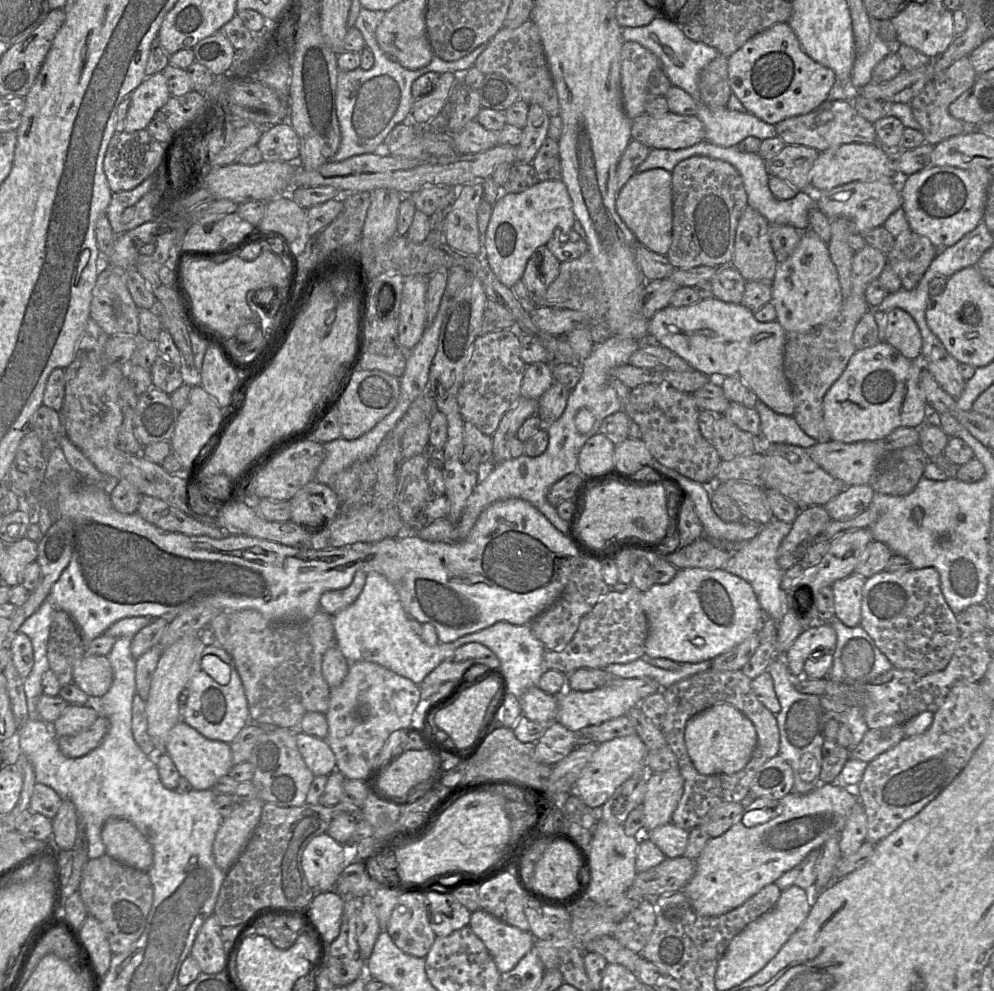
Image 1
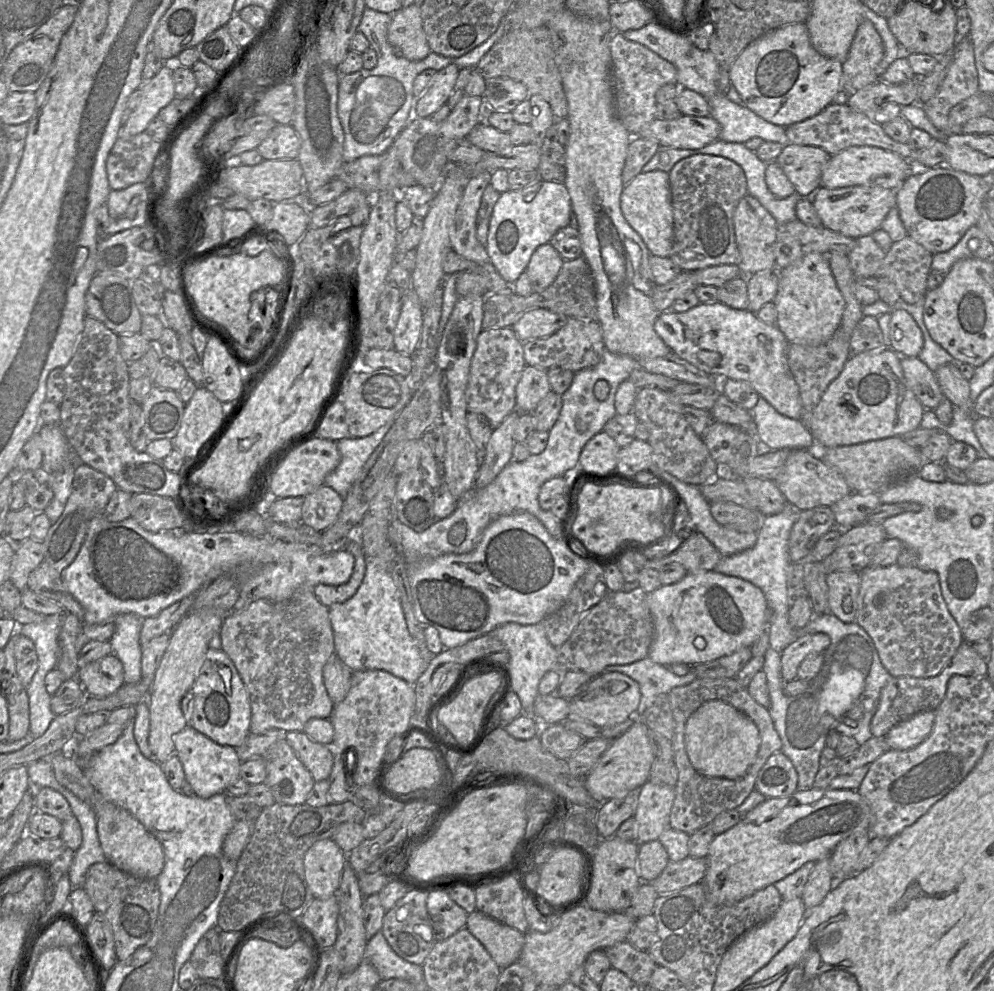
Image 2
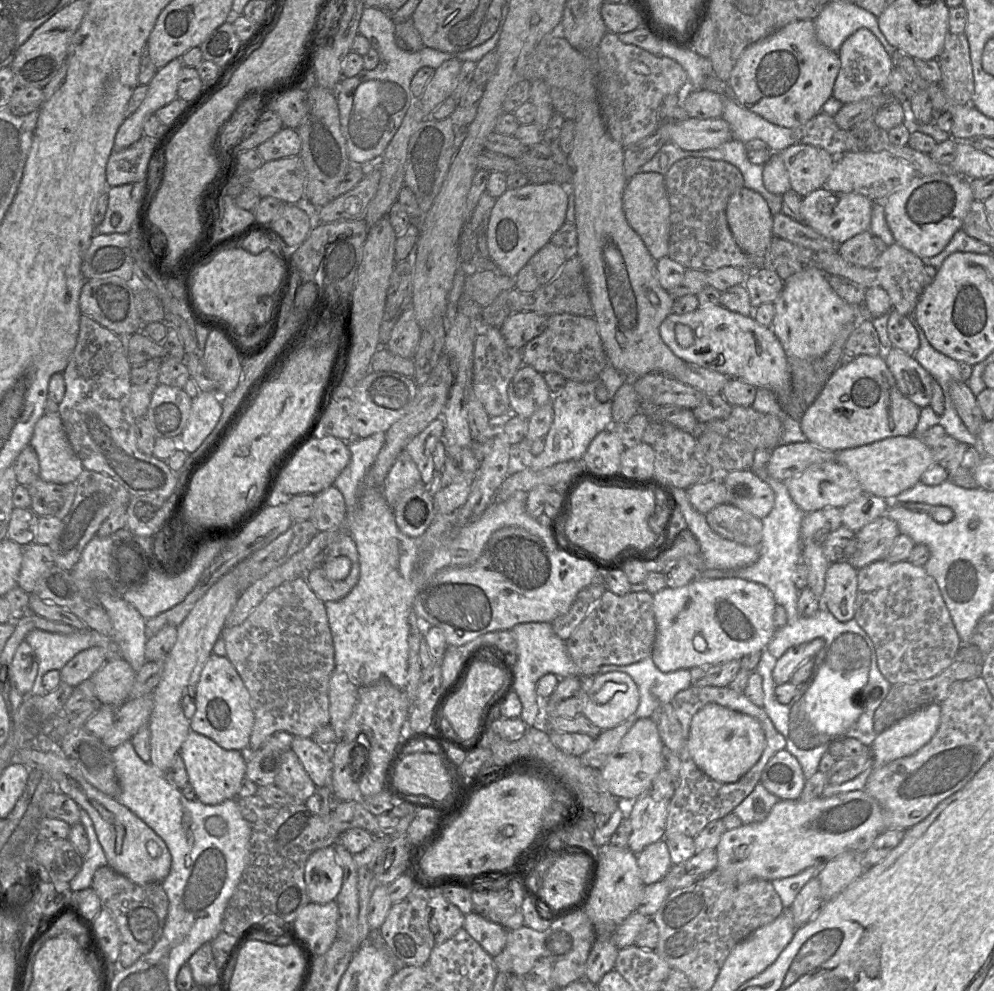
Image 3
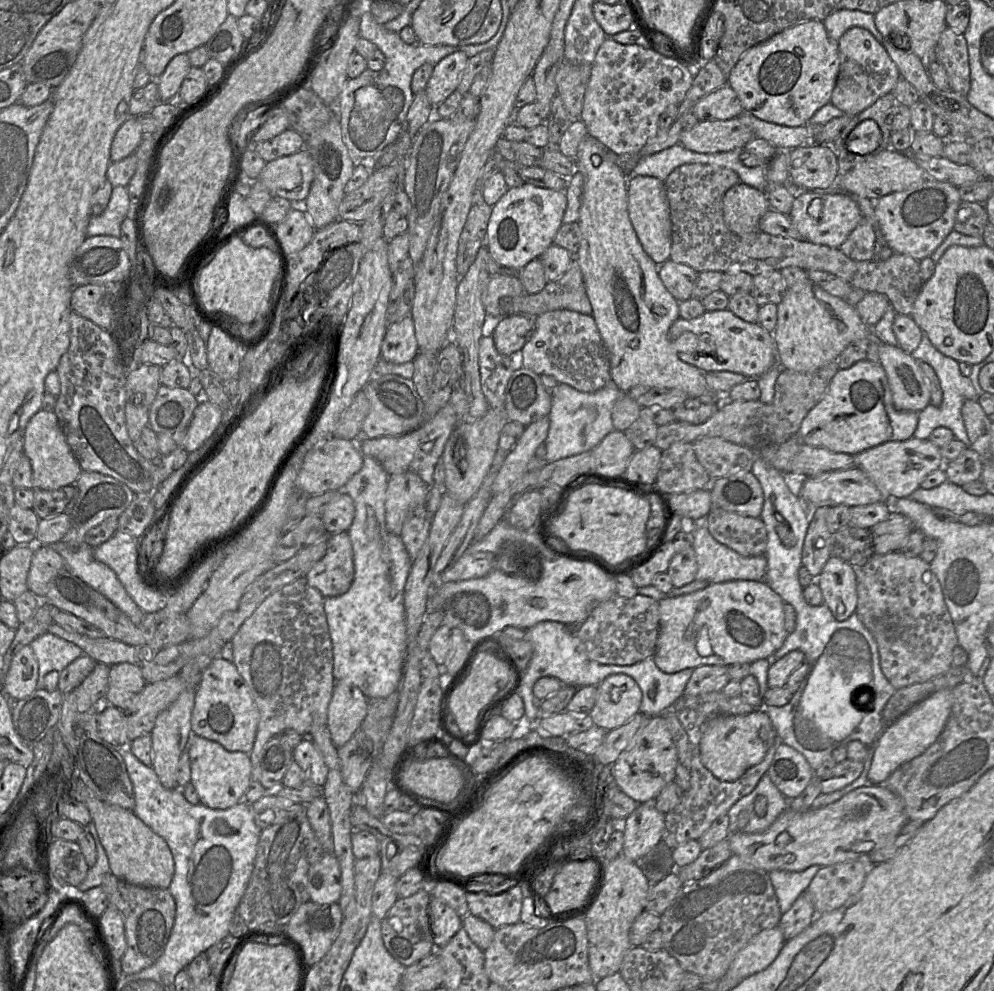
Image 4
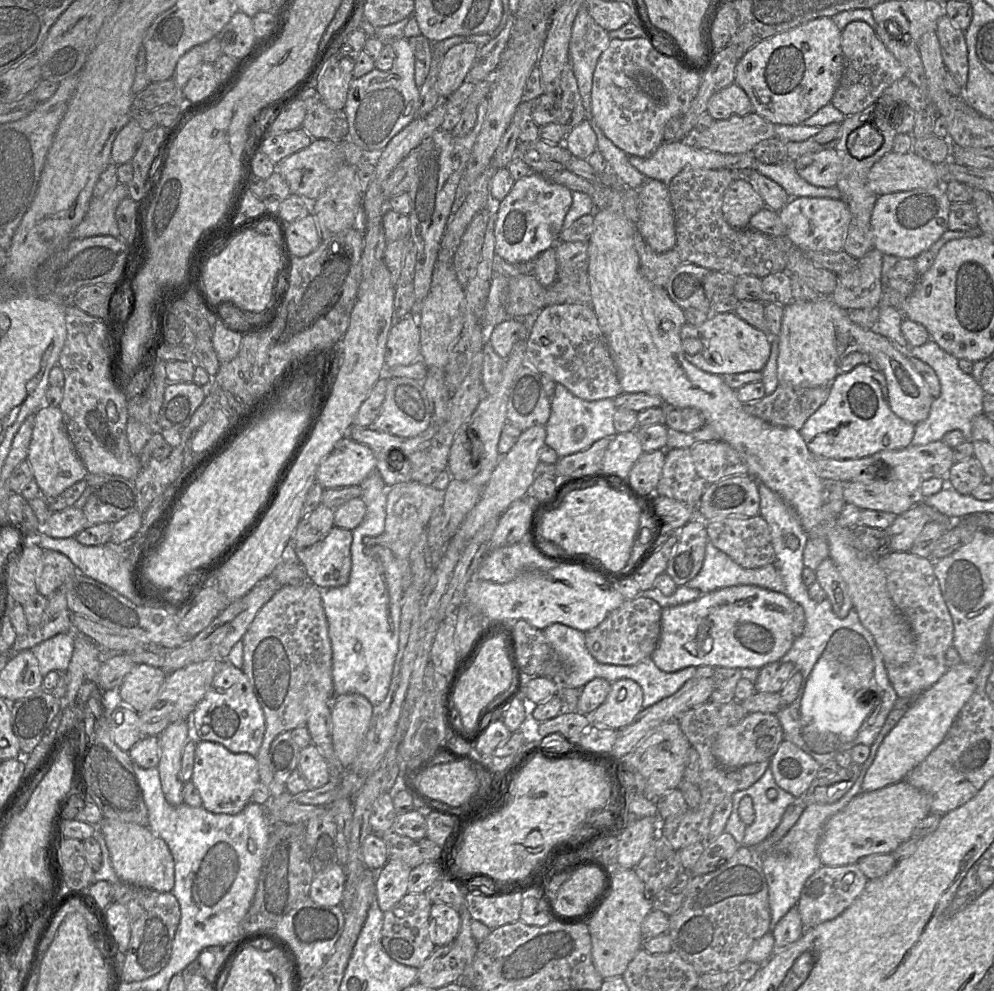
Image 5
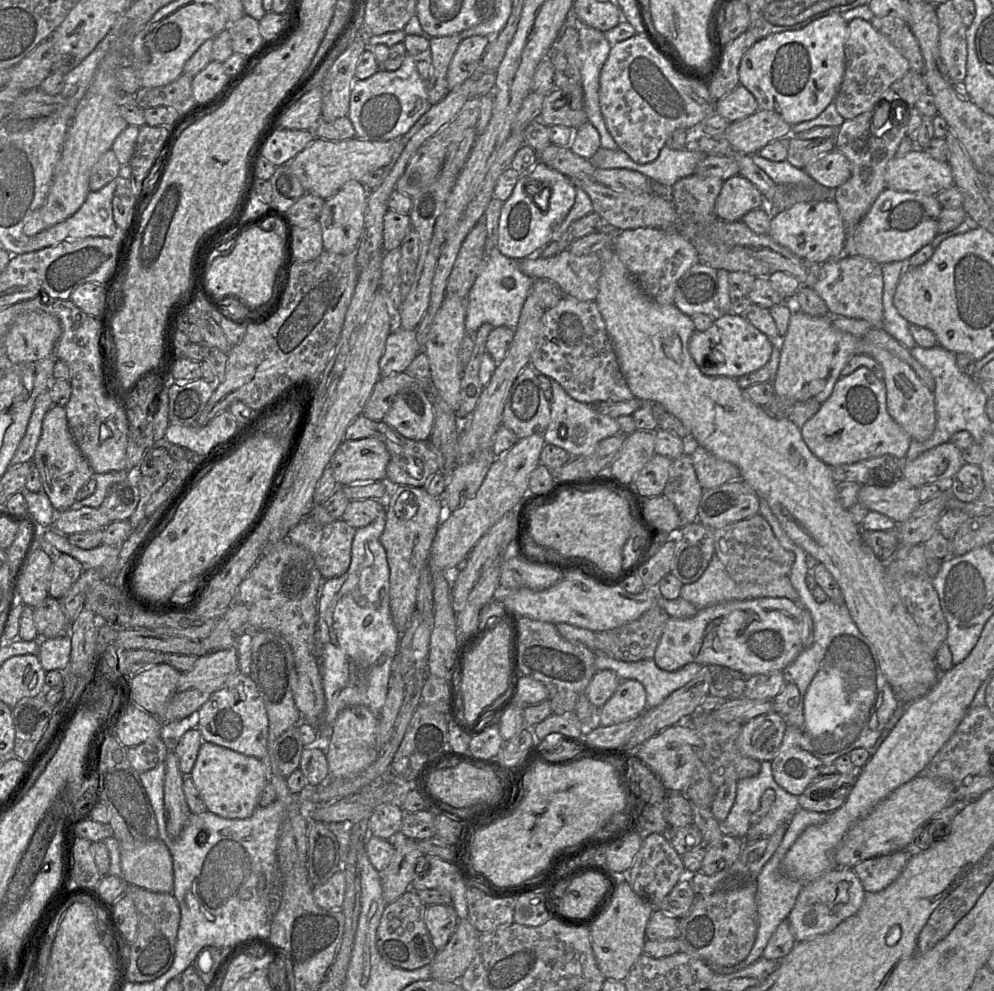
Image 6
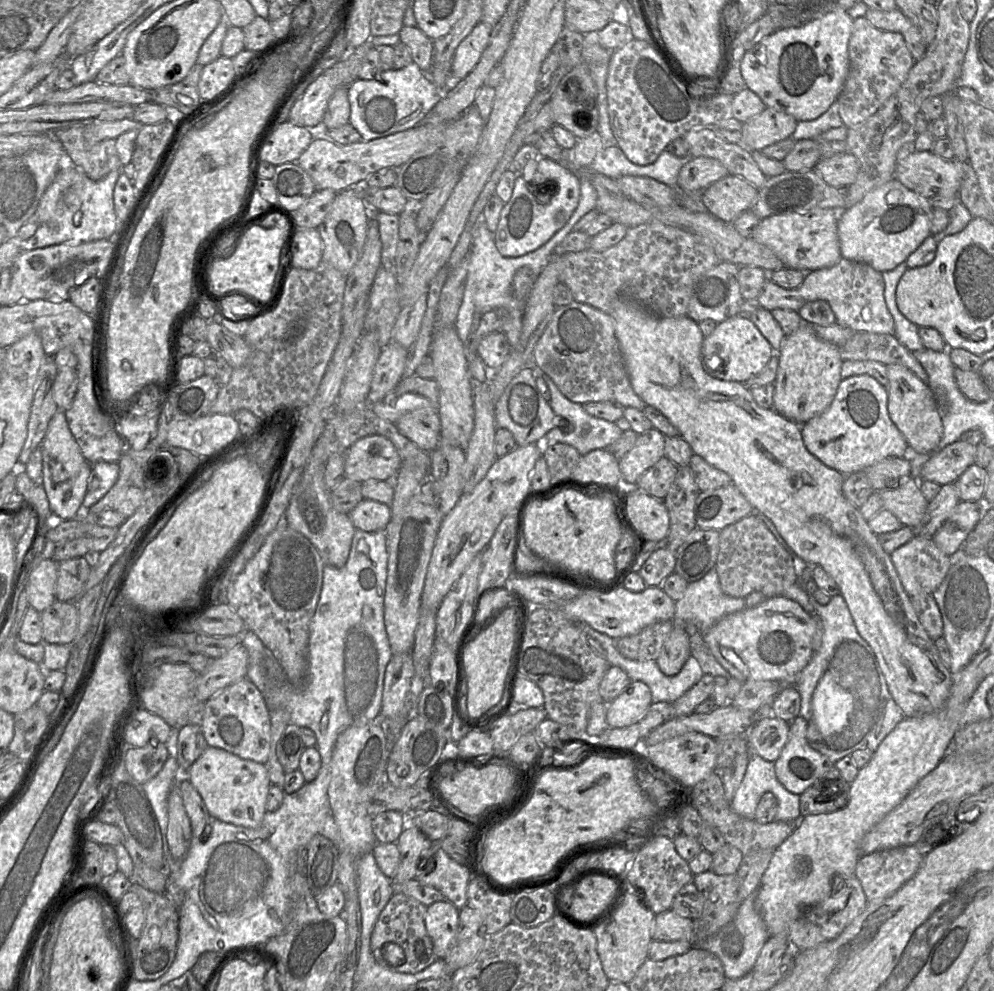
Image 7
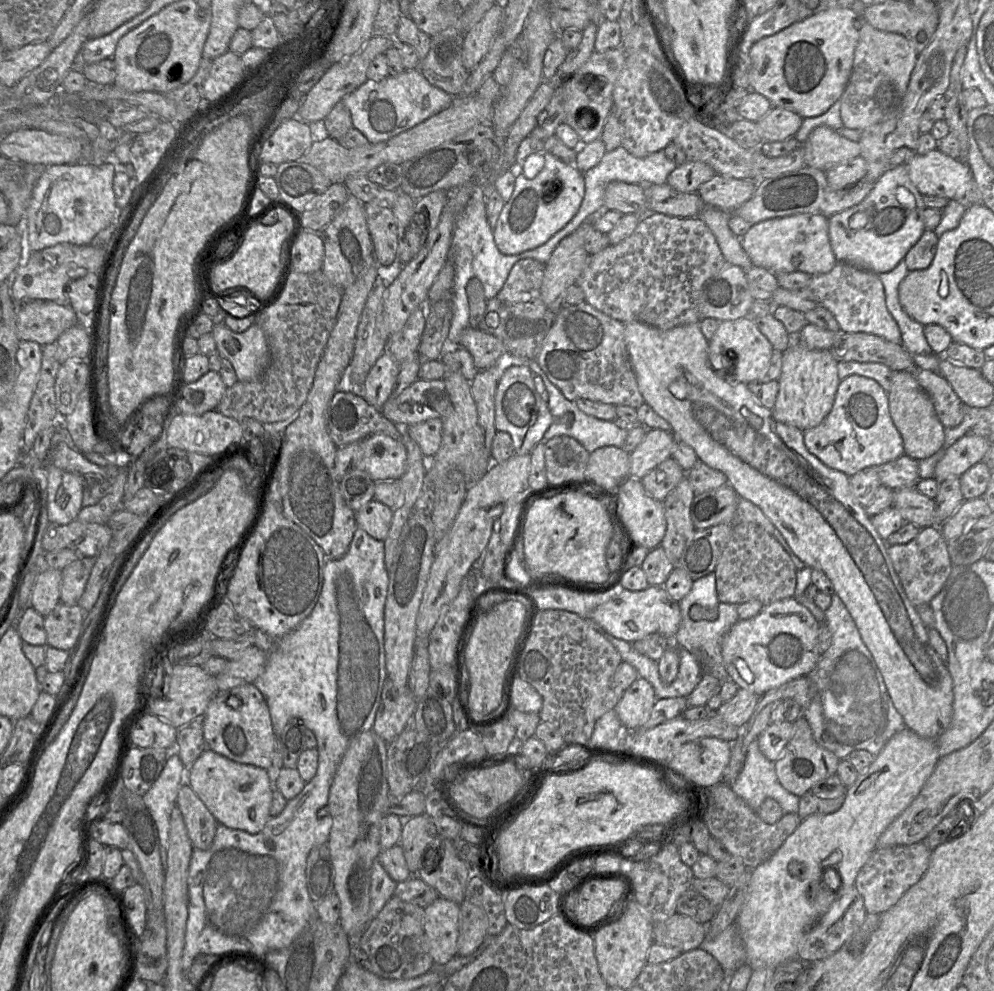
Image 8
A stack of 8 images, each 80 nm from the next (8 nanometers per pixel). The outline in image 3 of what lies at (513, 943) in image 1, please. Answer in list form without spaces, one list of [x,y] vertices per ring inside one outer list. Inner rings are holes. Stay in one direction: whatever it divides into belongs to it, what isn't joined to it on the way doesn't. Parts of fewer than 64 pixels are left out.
[[[476,912],[465,915],[463,928],[492,957],[499,955],[506,945],[508,930]]]

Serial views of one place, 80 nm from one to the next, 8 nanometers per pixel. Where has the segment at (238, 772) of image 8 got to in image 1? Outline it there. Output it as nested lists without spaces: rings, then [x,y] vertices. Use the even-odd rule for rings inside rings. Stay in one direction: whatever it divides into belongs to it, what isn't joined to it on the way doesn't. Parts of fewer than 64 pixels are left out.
[[[183,720],[170,730],[166,740],[165,753],[174,762],[180,776],[187,779],[195,790],[211,789],[221,777],[228,775],[233,767],[228,743],[207,739]]]

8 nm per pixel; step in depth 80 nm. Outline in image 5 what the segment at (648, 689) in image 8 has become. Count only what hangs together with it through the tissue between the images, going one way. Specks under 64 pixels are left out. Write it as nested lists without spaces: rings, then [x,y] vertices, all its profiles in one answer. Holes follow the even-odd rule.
[[[631,679],[611,683],[605,701],[591,714],[591,723],[601,728],[621,729],[643,709],[641,686]]]

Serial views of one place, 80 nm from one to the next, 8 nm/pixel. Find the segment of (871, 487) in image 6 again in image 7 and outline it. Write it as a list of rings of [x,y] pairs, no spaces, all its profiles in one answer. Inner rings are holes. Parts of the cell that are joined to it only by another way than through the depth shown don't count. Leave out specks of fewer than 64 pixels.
[[[909,477],[905,480],[903,480],[896,488],[890,489],[887,491],[874,491],[874,492],[879,492],[881,502],[882,502],[882,509],[890,511],[892,514],[894,514],[899,521],[902,523],[904,526],[908,527],[916,527],[919,525],[921,520],[923,519],[925,512],[927,510],[929,501],[923,496],[922,492],[920,491],[919,488],[919,480],[914,477]]]

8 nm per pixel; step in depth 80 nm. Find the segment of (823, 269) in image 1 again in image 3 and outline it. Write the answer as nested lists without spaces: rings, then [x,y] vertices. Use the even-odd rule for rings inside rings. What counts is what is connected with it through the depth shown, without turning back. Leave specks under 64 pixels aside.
[[[805,266],[802,271],[786,279],[781,293],[773,304],[772,331],[780,341],[788,359],[822,358],[846,323],[854,322],[855,327],[857,325],[857,307],[840,298],[828,283],[826,275],[814,266]]]

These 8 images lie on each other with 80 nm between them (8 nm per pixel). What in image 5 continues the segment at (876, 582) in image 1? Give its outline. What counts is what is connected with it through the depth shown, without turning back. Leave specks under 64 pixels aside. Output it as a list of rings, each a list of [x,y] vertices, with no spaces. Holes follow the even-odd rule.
[[[890,551],[877,561],[882,570],[889,596],[896,609],[908,620],[915,638],[913,657],[903,665],[887,665],[888,678],[899,698],[913,700],[925,690],[933,686],[947,671],[945,653],[952,647],[954,626],[949,610],[943,599],[939,581],[934,574],[934,563],[930,558],[923,558],[910,552]]]

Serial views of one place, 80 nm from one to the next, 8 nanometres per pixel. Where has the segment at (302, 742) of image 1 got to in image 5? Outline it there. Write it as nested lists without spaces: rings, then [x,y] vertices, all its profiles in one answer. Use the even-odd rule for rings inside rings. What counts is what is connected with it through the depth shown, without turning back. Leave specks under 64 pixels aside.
[[[313,743],[301,749],[298,768],[304,775],[309,789],[322,787],[330,780],[329,766]]]

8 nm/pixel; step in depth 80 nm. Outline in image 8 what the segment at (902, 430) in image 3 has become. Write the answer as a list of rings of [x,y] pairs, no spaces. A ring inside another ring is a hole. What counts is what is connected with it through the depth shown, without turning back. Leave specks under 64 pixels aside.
[[[859,375],[840,380],[830,413],[821,424],[804,431],[804,444],[825,466],[848,477],[904,454],[902,436],[890,416],[888,393],[875,380]]]

